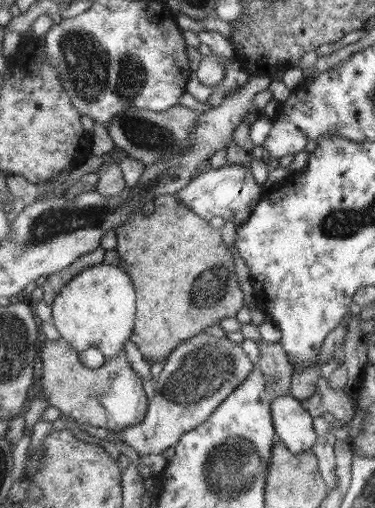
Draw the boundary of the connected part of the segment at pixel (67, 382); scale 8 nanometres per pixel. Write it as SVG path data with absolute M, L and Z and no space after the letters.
M62 337L46 339L40 347L39 356L43 364L41 384L49 405L57 407L63 417L70 416L80 424L103 427L112 432L142 423L149 400L142 379L130 366L126 352L119 351L95 369L84 366L78 354Z

